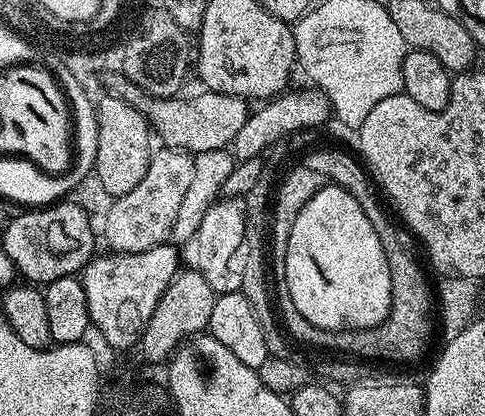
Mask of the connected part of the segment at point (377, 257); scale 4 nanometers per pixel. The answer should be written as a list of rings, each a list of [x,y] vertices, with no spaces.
[[[325,185],[321,191],[314,193],[314,197],[310,197],[310,201],[306,201],[306,205],[302,205],[302,213],[298,213],[286,245],[284,280],[290,289],[294,309],[298,309],[298,313],[302,313],[302,317],[318,329],[370,329],[377,327],[390,313],[392,286],[388,254],[382,249],[378,233],[374,233],[374,225],[370,225],[370,217],[362,213],[362,205],[354,201],[345,187]]]

